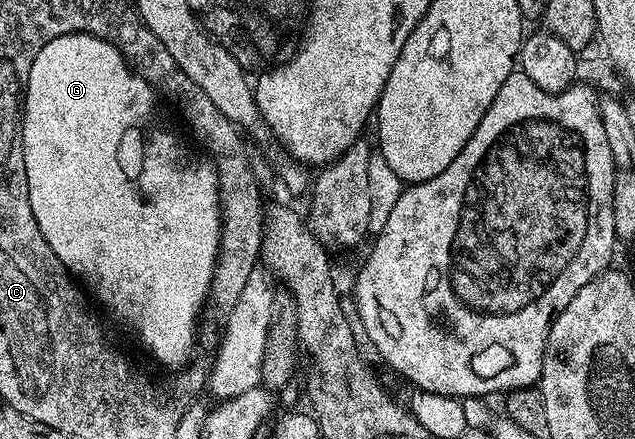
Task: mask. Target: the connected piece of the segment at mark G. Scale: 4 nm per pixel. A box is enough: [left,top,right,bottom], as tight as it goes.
[24,32,222,365]

